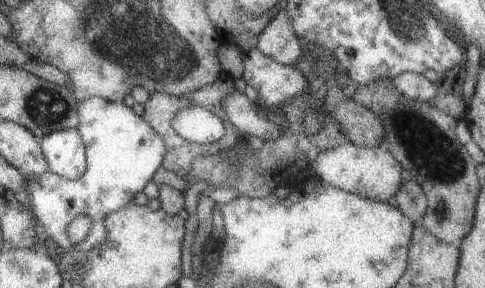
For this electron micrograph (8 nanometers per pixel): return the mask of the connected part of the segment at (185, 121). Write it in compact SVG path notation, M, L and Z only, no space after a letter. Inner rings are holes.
M201 105L183 107L171 119L171 129L190 142L198 144L215 143L224 134L223 123L217 115Z

